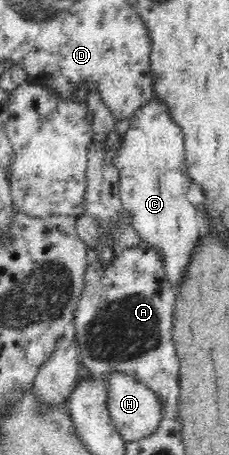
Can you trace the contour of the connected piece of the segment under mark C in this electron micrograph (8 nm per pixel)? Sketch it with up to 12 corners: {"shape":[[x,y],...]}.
{"shape":[[155,96],[113,164],[142,241],[180,288],[204,229],[183,130]]}

